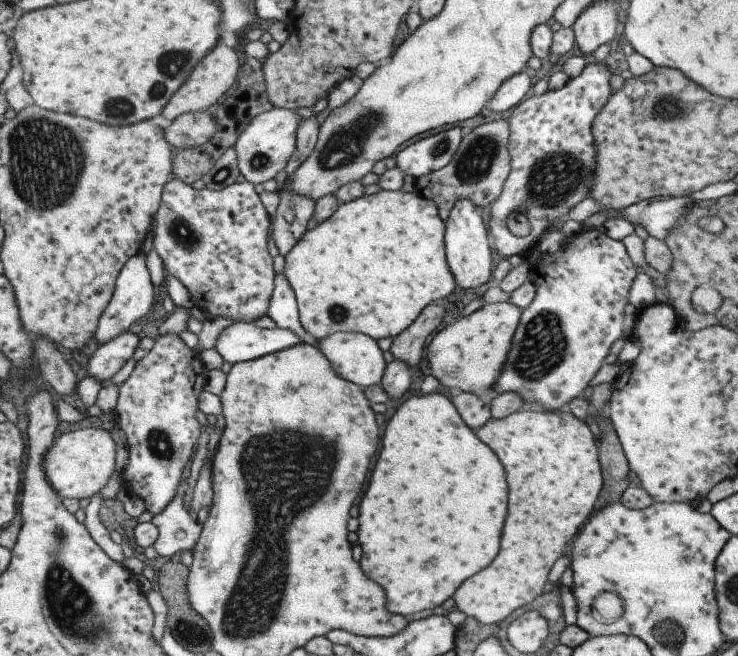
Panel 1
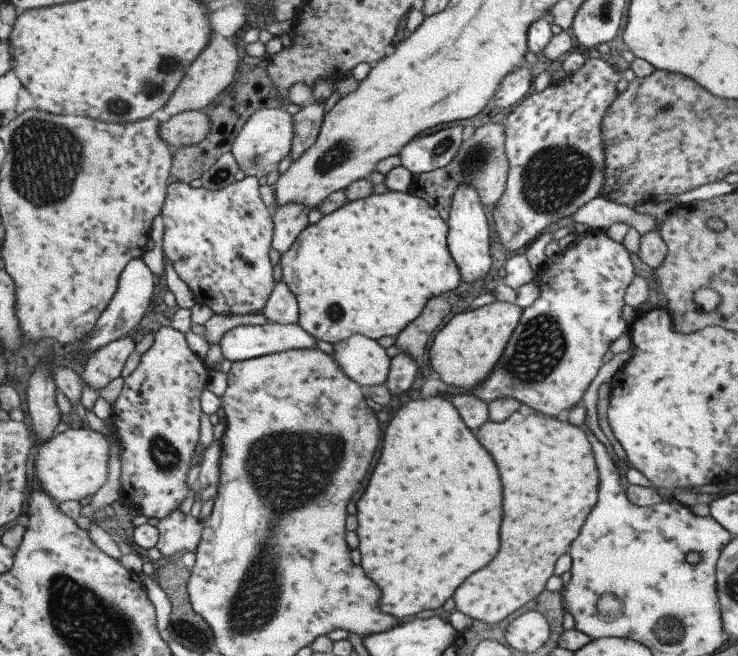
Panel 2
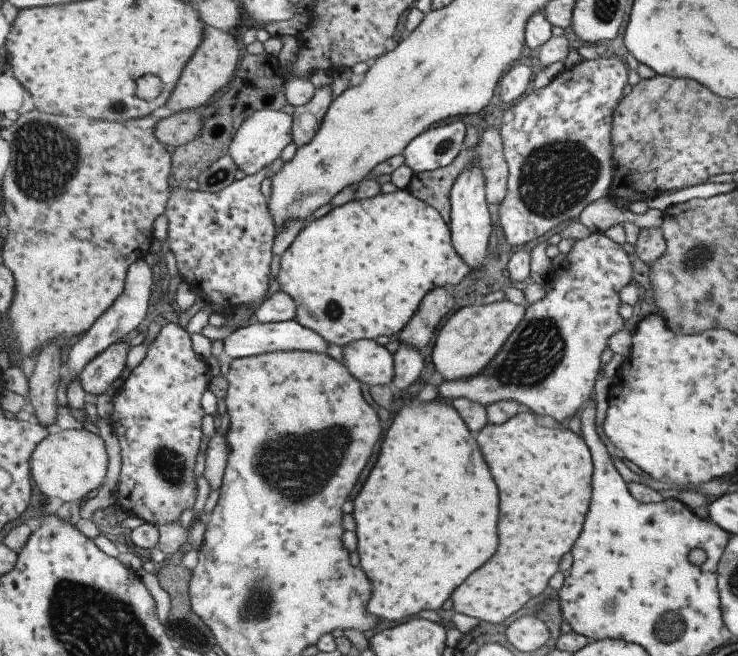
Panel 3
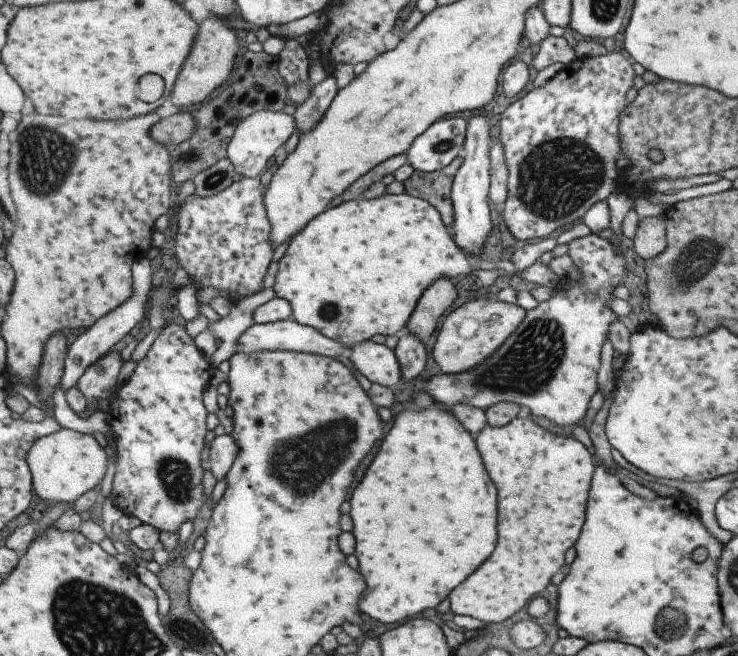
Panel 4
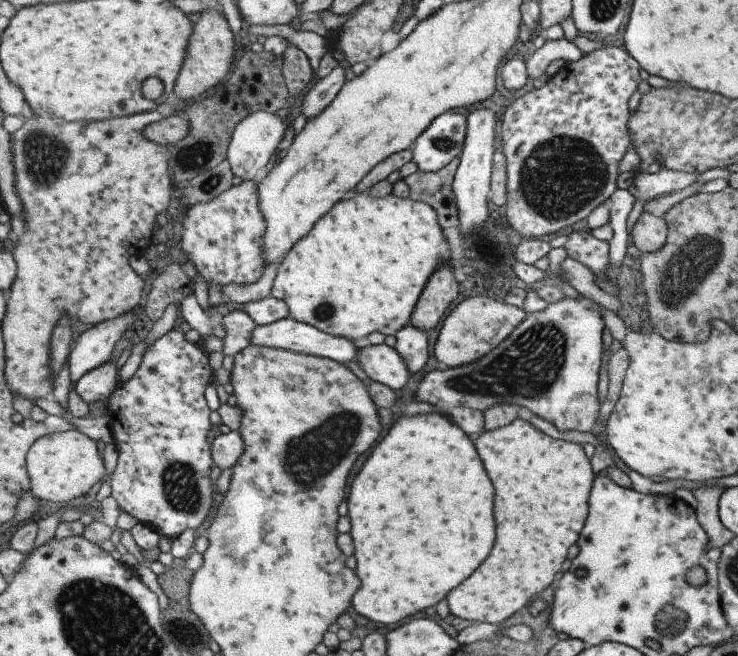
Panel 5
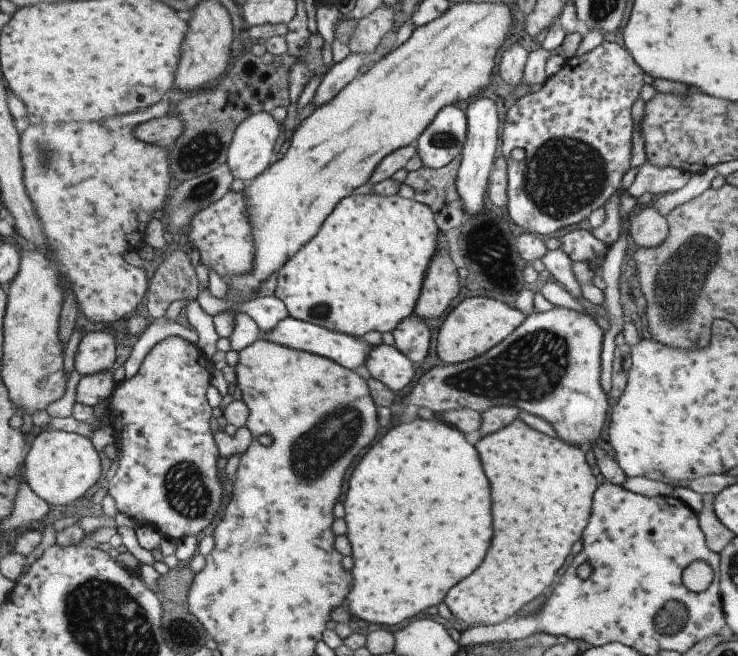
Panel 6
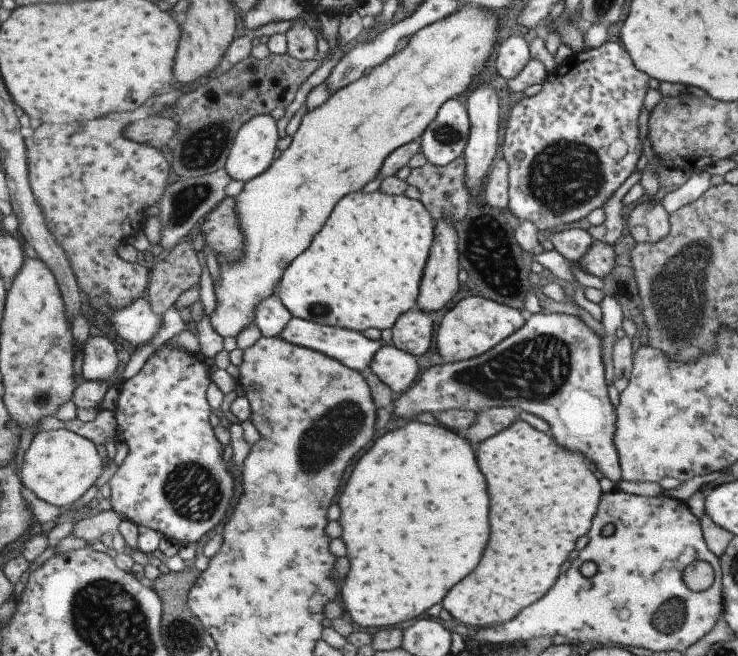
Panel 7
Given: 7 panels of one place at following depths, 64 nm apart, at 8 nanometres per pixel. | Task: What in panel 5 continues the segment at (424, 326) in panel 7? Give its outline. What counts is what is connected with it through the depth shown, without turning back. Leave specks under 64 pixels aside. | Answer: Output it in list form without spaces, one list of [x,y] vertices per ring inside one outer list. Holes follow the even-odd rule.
[[[410,322],[395,337],[396,345],[394,347],[401,354],[403,360],[407,361],[411,374],[423,370],[423,367],[429,362],[429,358],[431,358],[427,332],[415,328],[413,323]]]

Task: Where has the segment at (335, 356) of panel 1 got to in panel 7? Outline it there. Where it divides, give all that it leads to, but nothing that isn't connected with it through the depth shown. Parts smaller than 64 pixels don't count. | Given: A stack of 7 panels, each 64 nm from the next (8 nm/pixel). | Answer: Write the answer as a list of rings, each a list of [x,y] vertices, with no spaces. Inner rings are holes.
[[[387,344],[381,346],[381,351],[377,352],[370,370],[375,372],[385,384],[388,384],[393,392],[401,394],[401,392],[409,391],[409,388],[418,382],[421,366],[417,359],[411,356],[411,353],[393,344]]]

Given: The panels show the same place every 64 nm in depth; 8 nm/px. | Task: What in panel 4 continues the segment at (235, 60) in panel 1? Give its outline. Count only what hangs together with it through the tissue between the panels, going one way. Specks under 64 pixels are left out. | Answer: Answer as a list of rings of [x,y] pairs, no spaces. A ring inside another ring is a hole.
[[[208,18],[200,24],[199,36],[195,40],[195,46],[187,57],[183,65],[178,82],[175,83],[171,101],[177,108],[189,106],[189,104],[199,104],[205,102],[205,98],[211,96],[219,86],[227,82],[227,78],[233,74],[231,70],[235,68],[235,58],[239,54],[239,44],[237,36],[233,30],[225,26],[220,18]]]

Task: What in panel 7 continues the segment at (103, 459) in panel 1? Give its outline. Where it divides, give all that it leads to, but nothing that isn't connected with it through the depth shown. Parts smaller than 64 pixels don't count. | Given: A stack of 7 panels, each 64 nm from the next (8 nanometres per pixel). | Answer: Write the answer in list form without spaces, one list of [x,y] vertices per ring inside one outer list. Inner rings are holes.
[[[67,429],[38,431],[24,454],[20,476],[41,500],[69,508],[95,486],[103,474],[103,460],[94,441]]]

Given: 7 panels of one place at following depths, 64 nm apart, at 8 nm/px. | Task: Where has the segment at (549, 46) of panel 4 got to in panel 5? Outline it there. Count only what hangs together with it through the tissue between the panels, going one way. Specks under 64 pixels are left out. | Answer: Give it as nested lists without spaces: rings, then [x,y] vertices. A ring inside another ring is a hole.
[[[567,38],[540,41],[537,50],[526,60],[529,76],[541,78],[553,62],[575,62],[581,60],[582,55],[582,51]]]

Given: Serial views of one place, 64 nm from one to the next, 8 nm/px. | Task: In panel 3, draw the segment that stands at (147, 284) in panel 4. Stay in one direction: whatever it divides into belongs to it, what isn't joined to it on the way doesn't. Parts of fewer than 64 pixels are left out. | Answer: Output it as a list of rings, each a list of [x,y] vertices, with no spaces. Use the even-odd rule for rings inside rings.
[[[137,260],[131,264],[130,272],[127,272],[127,284],[125,284],[125,292],[112,304],[111,308],[95,322],[93,328],[86,332],[84,336],[77,342],[73,343],[68,353],[66,365],[64,366],[64,375],[59,382],[59,392],[57,392],[57,402],[60,406],[68,405],[69,384],[80,376],[81,372],[87,364],[105,352],[110,346],[117,344],[127,338],[135,328],[141,326],[141,322],[147,318],[147,310],[149,310],[149,302],[153,296],[153,268],[149,266],[147,260]]]

